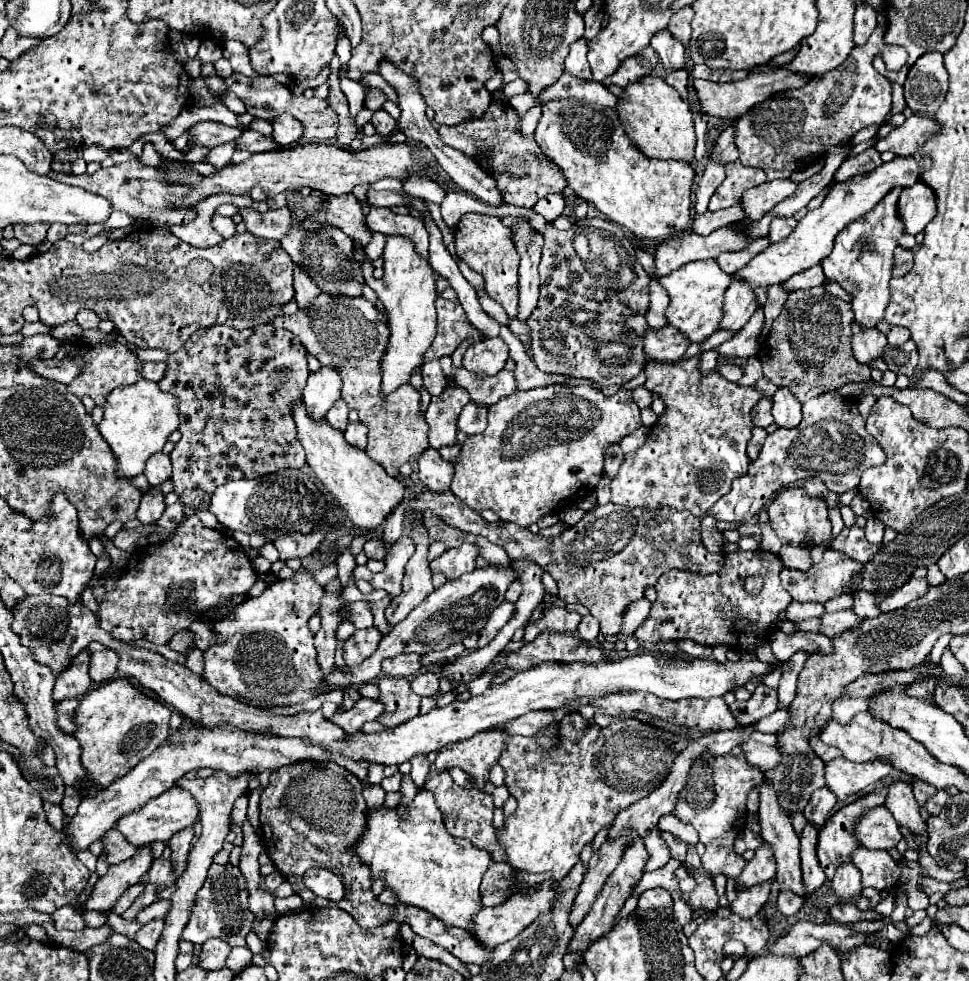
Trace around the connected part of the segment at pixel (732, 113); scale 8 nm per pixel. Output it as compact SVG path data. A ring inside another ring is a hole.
M779 68L779 70L769 70L769 72L751 72L745 80L733 82L733 84L711 84L709 80L693 80L693 86L697 88L699 100L701 100L701 110L719 118L737 118L741 116L741 112L749 112L749 108L753 108L753 104L759 104L767 98L771 98L773 94L781 92L781 90L791 90L791 88L801 88L805 86L813 76L803 76L799 72L789 72L787 68Z

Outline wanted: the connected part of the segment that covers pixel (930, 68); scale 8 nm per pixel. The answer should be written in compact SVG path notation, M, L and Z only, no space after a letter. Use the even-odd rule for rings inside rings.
M929 52L919 56L917 62L909 68L903 88L905 88L905 102L915 114L935 114L937 108L943 104L947 92L947 70L943 66L943 54Z

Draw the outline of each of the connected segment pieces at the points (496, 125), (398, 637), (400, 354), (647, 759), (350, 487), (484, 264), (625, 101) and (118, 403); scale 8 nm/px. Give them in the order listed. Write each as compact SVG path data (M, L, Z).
M493 100L491 108L477 120L465 120L465 124L457 124L457 126L439 126L439 136L445 144L465 152L467 156L475 156L477 152L491 150L489 160L493 166L491 168L493 176L509 178L509 180L499 180L499 188L505 200L513 204L523 206L525 202L529 202L529 206L533 206L543 196L553 192L563 192L563 188L567 186L563 172L559 172L559 168L553 162L549 162L549 158L541 152L533 136L523 136L517 132L517 112L503 100L501 102Z
M489 566L485 570L477 568L475 572L465 574L457 580L447 580L441 588L437 588L431 596L427 596L417 608L413 608L411 614L401 624L397 624L389 634L385 634L377 652L373 652L373 656L369 656L363 664L347 668L345 674L331 672L327 678L329 688L359 686L379 678L381 676L379 664L389 656L401 652L427 654L431 650L445 650L451 644L463 642L473 632L479 634L485 628L487 614L491 614L493 608L497 608L503 602L505 592L513 580L515 580L515 572L511 568L495 568L495 566Z
M387 236L387 244L383 250L385 276L381 280L373 278L374 267L372 261L366 257L364 247L358 242L354 243L354 247L364 257L362 272L365 282L377 292L389 318L391 334L389 334L387 348L381 356L381 372L383 372L381 394L387 396L411 380L415 368L423 364L423 354L427 352L427 348L431 346L435 338L435 324L437 324L437 314L435 314L435 304L433 304L437 296L435 278L433 278L433 270L429 262L421 258L415 252L413 244L403 236Z
M579 712L567 714L557 724L555 744L549 750L541 748L535 738L511 736L499 764L505 768L505 786L519 806L517 812L505 820L507 826L497 832L497 836L499 844L507 852L509 864L531 874L519 876L517 890L527 890L549 878L555 878L557 882L563 880L573 864L579 862L579 852L583 846L589 844L593 836L605 828L605 824L611 824L617 812L649 796L649 792L653 792L653 788L665 780L673 760L687 748L687 742L687 736L665 732L661 728L647 728L647 722L637 718L617 718L611 722L611 728L597 728L595 724L587 724Z
M303 402L293 404L293 418L297 424L297 438L301 440L305 452L307 452L307 464L313 468L317 478L325 484L325 488L333 494L333 498L339 502L339 506L345 510L347 518L367 532L373 532L379 528L387 516L403 504L405 500L405 484L399 478L389 476L379 464L375 464L363 450L353 448L345 438L343 432L329 428L325 420L313 422L307 416L307 410Z
M465 214L455 228L455 248L457 248L457 256L471 270L475 270L485 278L485 290L489 298L499 302L509 318L517 318L519 256L511 240L511 230L503 226L501 220L495 216Z
M645 76L625 88L625 94L619 98L619 120L627 132L627 136L635 142L635 146L647 156L647 158L659 158L659 160L683 160L693 162L695 158L695 128L693 118L689 112L689 104L681 100L679 92L665 84L663 78Z
M145 378L137 380L131 386L115 388L107 398L103 412L105 414L99 424L99 432L119 460L117 474L121 478L133 478L141 474L145 470L145 462L153 454L161 452L167 436L179 428L177 396L173 396L171 392L161 392L161 388L157 388L157 382Z

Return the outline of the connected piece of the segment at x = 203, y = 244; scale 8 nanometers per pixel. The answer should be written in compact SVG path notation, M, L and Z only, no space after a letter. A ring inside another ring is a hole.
M218 194L209 196L209 200L203 200L199 204L199 214L193 222L183 226L169 226L171 234L175 234L179 240L185 240L187 244L193 244L195 248L211 248L221 244L223 236L211 226L211 218L217 207L222 204L233 204L239 208L252 206L249 194L233 196L229 194Z

